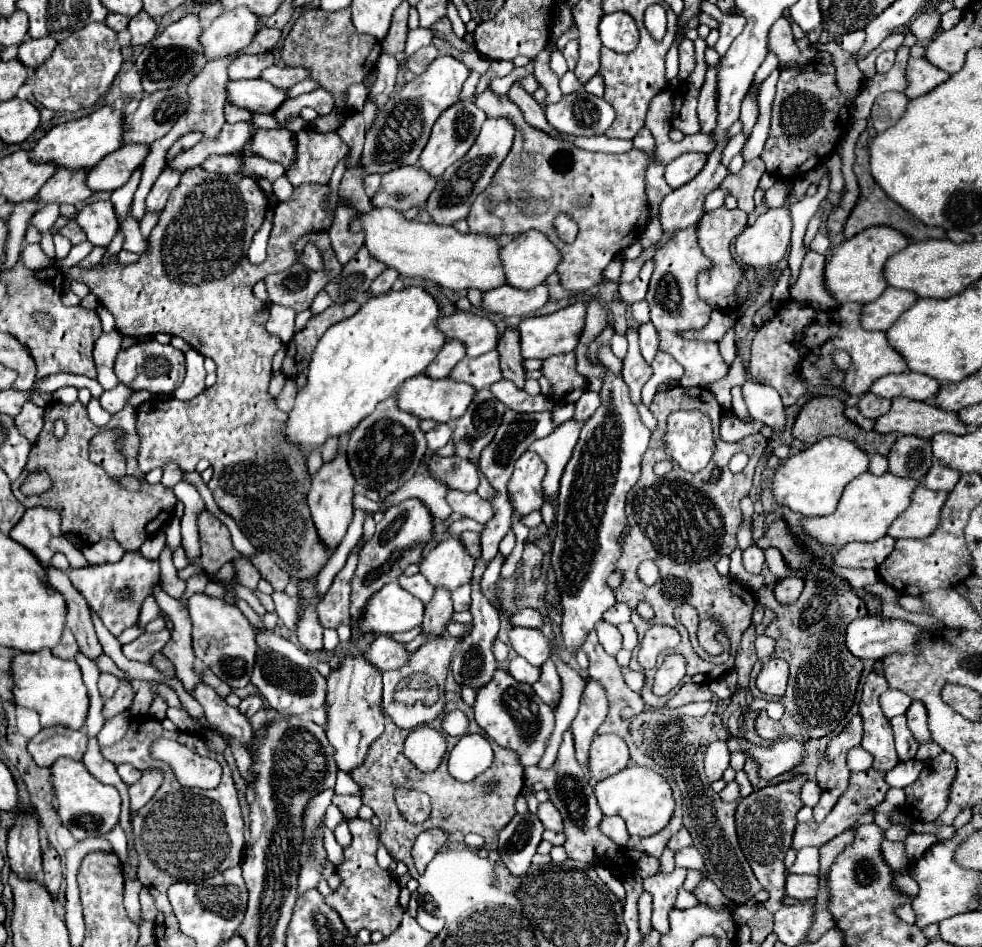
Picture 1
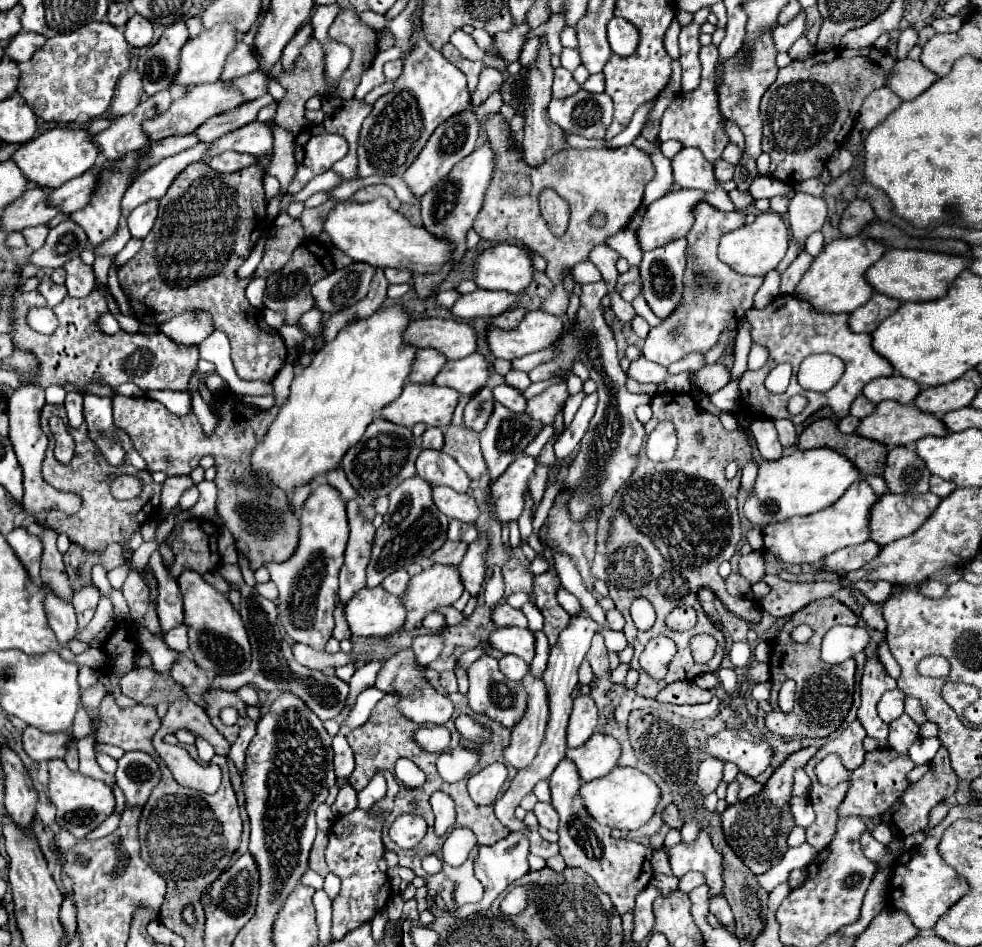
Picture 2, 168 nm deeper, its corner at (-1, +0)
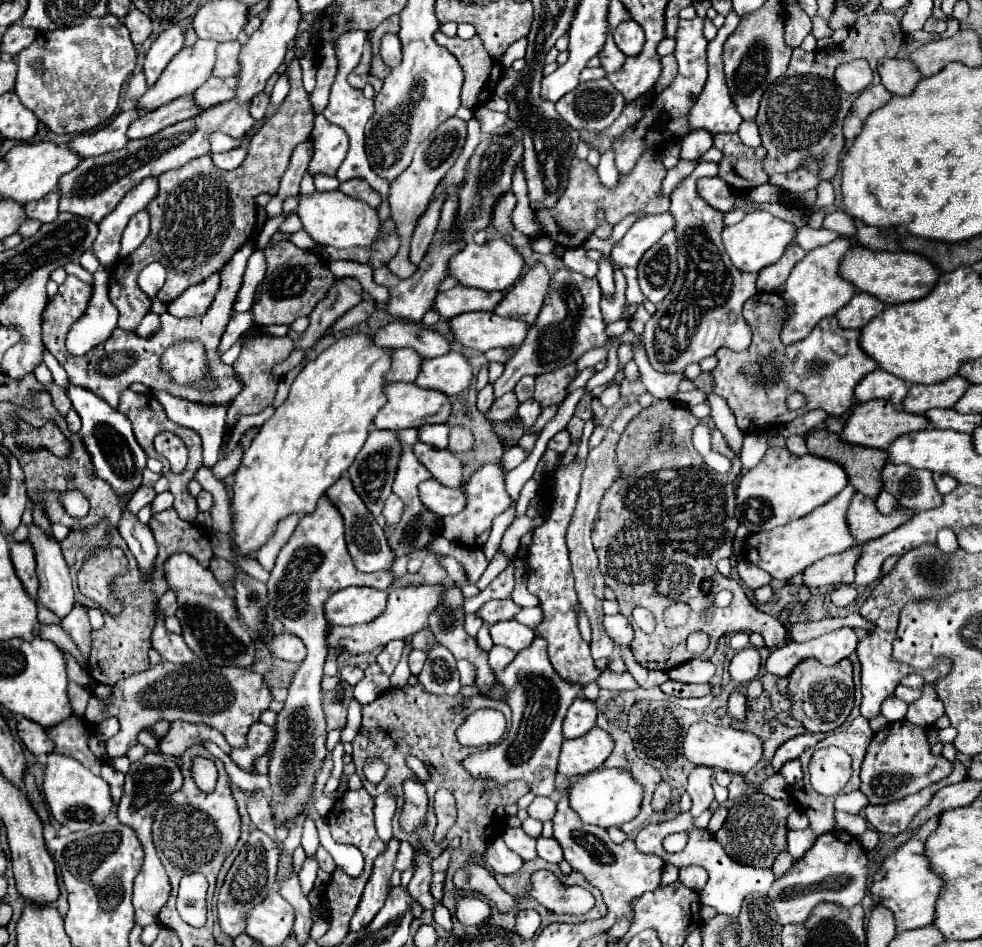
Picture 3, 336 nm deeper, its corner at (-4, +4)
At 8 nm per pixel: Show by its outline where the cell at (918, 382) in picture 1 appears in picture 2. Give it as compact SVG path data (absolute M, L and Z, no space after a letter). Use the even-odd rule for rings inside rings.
M894 374L890 378L876 378L868 382L862 390L862 394L872 402L884 402L884 400L896 400L902 404L912 404L916 396L920 394L920 384L914 380L908 380L900 374Z

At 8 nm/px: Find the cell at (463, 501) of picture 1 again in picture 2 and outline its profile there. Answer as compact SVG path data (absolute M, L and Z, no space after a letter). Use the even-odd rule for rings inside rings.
M436 486L432 488L432 498L438 510L448 518L476 522L476 518L480 516L476 500L470 494L460 494L448 486Z

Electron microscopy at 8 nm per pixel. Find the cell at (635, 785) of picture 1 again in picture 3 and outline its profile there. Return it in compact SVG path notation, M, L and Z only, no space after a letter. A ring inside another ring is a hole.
M599 768L585 774L569 788L569 806L585 824L595 824L601 828L621 826L637 816L643 798L643 788L631 778L627 770L621 768Z

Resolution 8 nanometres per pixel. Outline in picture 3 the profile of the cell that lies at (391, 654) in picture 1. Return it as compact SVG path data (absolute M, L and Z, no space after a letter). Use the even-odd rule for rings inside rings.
M289 632L277 634L273 640L267 642L267 648L275 658L289 660L289 662L301 662L305 660L305 654L307 654L305 644L295 634L289 634Z

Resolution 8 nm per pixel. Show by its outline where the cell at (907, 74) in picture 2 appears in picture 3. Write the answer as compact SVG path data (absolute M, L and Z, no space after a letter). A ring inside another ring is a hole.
M885 58L879 64L879 76L881 76L881 84L895 96L905 96L911 94L917 86L917 82L921 80L919 70L915 68L915 64L911 64L911 60L899 60L899 58Z

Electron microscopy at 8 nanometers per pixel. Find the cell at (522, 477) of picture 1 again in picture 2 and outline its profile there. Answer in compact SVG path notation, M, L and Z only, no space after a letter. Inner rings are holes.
M518 456L500 480L492 484L490 504L500 522L518 520L524 510L524 492L528 488L528 480L534 474L536 458L534 456Z

